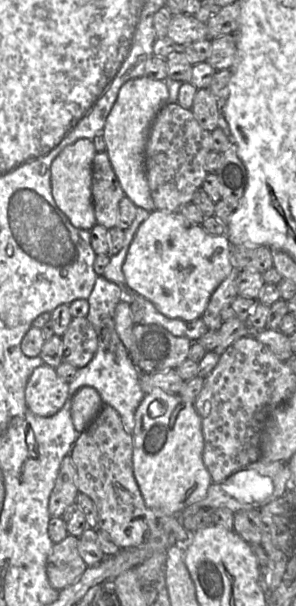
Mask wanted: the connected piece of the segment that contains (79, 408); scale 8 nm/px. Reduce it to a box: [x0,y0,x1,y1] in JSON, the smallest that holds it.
[72,387,104,433]

